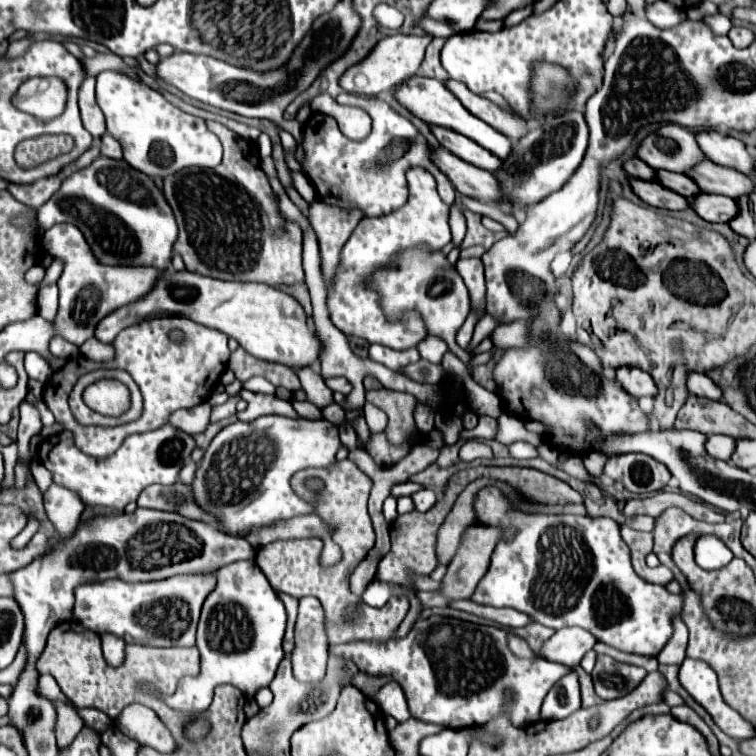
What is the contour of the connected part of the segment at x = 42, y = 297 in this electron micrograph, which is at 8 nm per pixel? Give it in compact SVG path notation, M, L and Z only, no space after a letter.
M47 285L47 287L39 289L37 313L47 321L55 319L55 313L57 313L57 285Z

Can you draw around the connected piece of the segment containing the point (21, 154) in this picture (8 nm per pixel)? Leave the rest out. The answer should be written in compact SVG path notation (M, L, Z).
M43 135L37 139L27 139L17 145L15 161L21 169L31 169L43 161L51 161L63 153L69 153L73 145L75 141L71 141L67 135Z

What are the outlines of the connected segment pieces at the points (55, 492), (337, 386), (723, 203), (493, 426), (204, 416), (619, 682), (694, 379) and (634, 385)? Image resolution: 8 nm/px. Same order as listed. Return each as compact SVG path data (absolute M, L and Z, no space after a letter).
M51 485L47 489L47 493L43 495L43 503L45 503L47 517L55 525L57 533L63 539L71 539L71 535L77 531L79 517L85 509L83 503L79 501L79 497L69 489Z
M333 377L333 379L325 379L327 387L333 389L333 391L341 391L343 395L349 395L351 393L351 383L345 379L345 377Z
M701 193L699 197L693 199L691 207L697 211L699 217L711 223L729 223L733 217L739 215L737 201L731 197L723 197L723 195Z
M489 416L482 417L482 421L478 423L473 430L466 430L460 433L460 440L467 441L472 439L493 440L495 433L497 433L497 421Z
M201 403L191 409L179 409L179 411L171 413L167 423L175 425L177 429L181 429L189 435L195 435L195 433L201 433L209 425L209 413L211 413L211 405Z
M607 655L597 657L597 665L591 673L595 691L601 699L619 699L631 693L647 675L645 669L639 669L635 665L615 663L615 659Z
M691 373L689 381L687 381L687 387L693 395L707 397L707 399L713 399L713 401L723 401L723 391L707 375Z
M621 367L617 371L617 379L623 383L623 389L627 393L631 393L635 399L639 399L639 397L655 399L655 393L659 391L655 381L651 379L651 375L637 367Z

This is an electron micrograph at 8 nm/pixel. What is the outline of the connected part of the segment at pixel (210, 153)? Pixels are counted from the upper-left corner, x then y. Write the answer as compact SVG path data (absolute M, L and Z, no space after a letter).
M117 71L97 75L97 105L101 107L107 131L121 143L123 159L151 177L167 177L185 167L215 167L221 163L221 141L207 131L203 119L193 117L169 101L143 81L135 81Z

